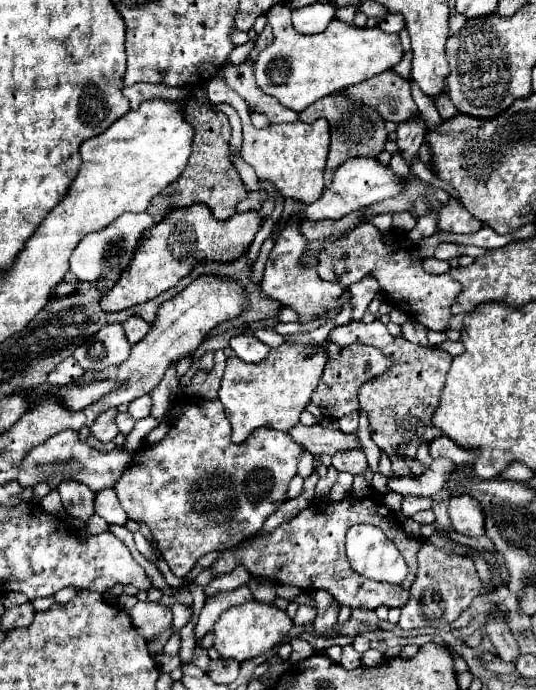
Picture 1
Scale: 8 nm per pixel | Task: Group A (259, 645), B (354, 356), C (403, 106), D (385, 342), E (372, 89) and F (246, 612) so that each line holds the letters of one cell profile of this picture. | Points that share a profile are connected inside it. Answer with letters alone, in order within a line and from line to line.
A F
B
C E
D

